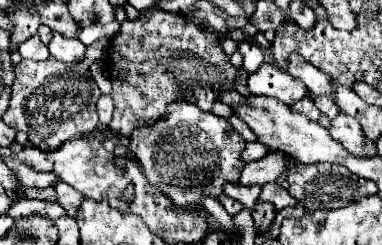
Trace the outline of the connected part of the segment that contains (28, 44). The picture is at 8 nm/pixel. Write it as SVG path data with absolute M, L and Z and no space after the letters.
M30 36L24 44L20 44L20 48L16 48L16 52L20 52L22 58L36 60L36 62L50 58L50 52L48 52L48 48L42 44L40 36Z

